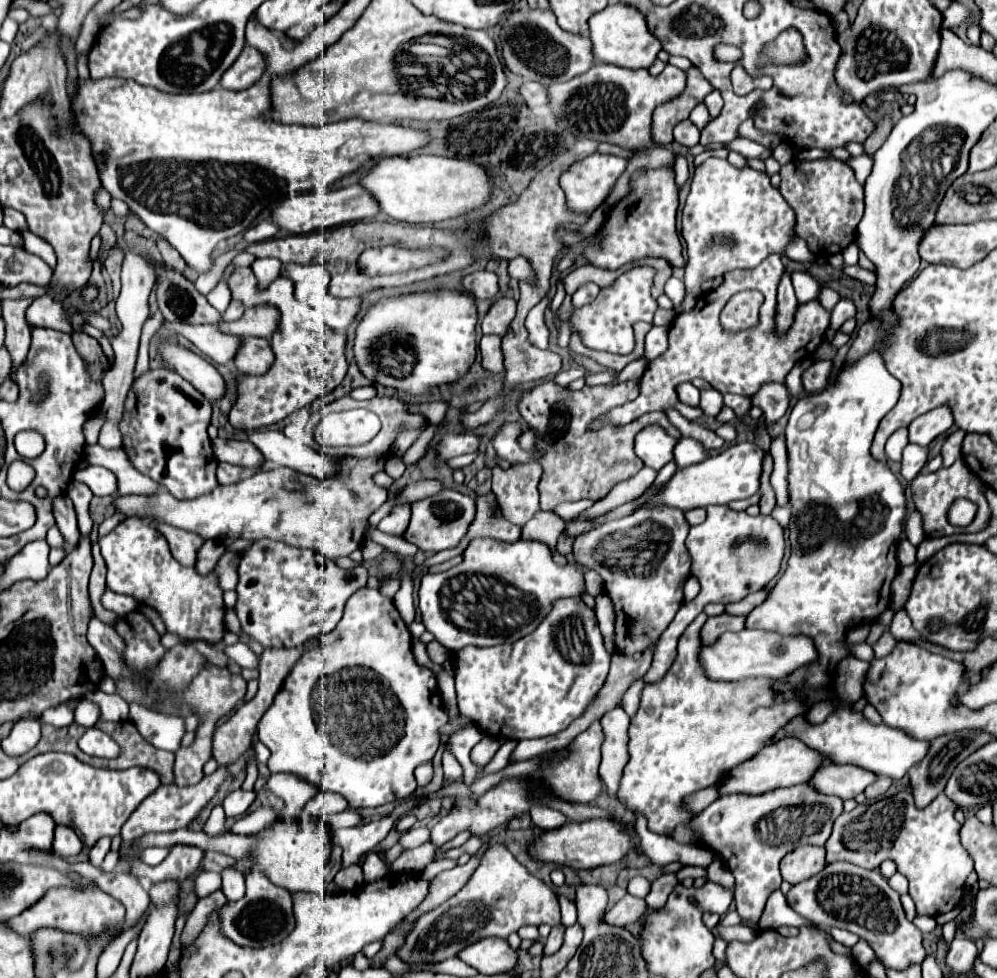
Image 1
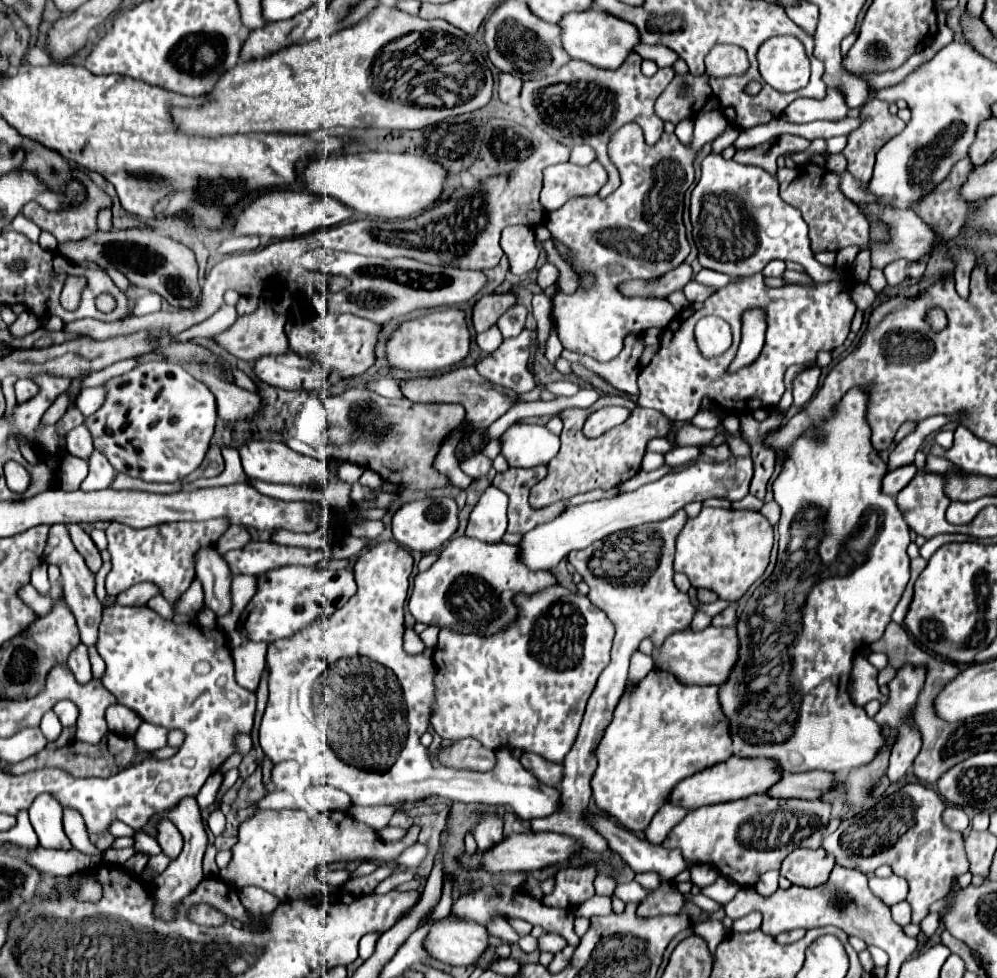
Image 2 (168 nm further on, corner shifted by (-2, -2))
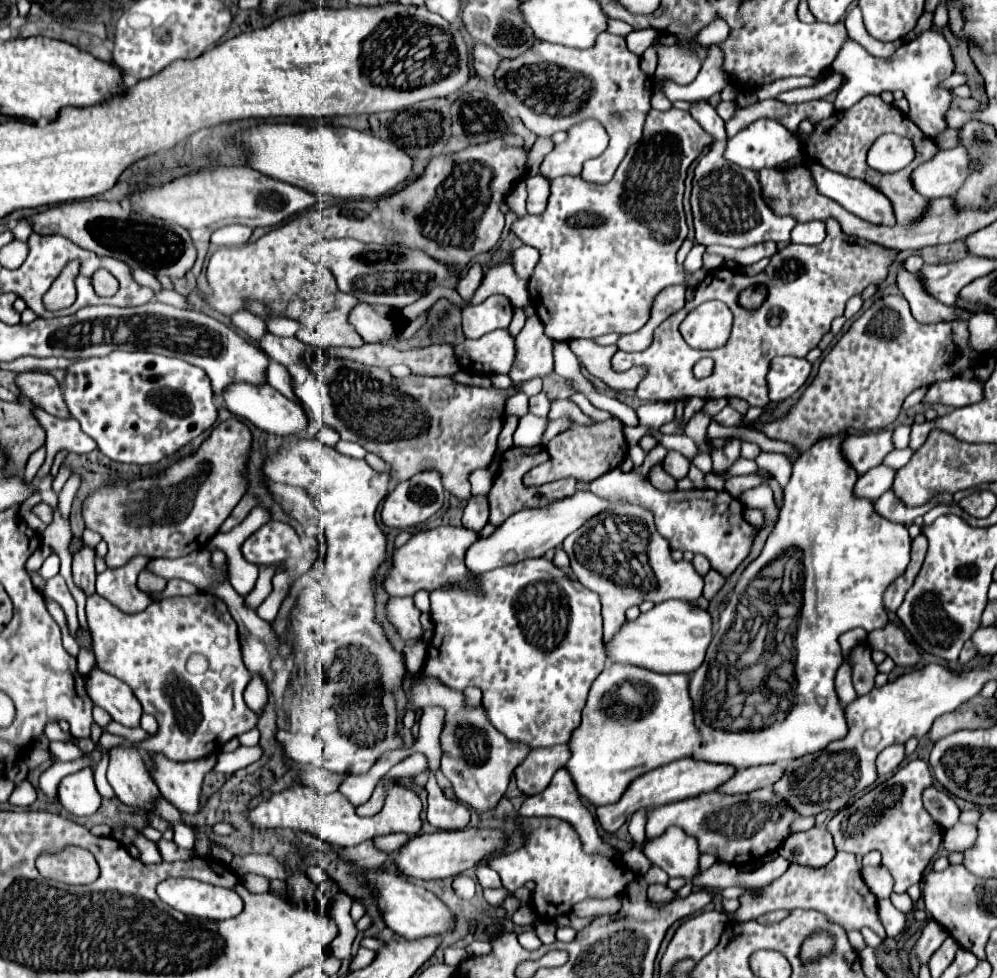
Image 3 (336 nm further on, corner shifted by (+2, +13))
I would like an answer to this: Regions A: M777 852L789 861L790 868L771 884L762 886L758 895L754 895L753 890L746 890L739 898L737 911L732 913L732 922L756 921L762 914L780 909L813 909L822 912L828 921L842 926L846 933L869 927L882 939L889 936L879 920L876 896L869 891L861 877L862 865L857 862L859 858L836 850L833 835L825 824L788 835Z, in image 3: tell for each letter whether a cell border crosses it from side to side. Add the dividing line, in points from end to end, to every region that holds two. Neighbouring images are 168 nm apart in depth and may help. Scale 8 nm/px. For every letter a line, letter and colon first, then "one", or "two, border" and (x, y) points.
A: two, border (838, 851), (830, 860), (818, 867), (790, 863)

